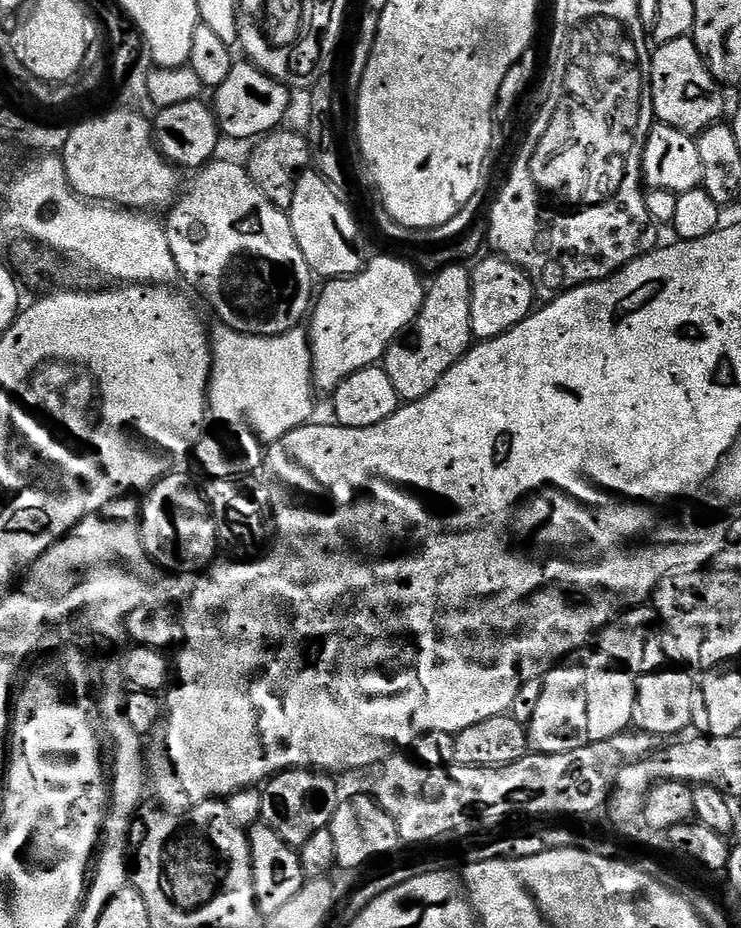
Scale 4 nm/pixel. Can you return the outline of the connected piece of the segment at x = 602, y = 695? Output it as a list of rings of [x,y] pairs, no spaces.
[[[598,650],[584,655],[576,658],[581,660],[557,664],[542,677],[542,699],[534,709],[534,718],[526,726],[528,747],[533,753],[566,754],[629,731],[636,701],[636,680],[632,673],[624,671]]]

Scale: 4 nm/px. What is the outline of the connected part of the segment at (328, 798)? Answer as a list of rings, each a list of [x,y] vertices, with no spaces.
[[[292,768],[289,772],[280,772],[271,777],[260,792],[261,821],[274,829],[286,843],[300,849],[310,839],[310,834],[318,834],[318,830],[331,825],[342,799],[336,780],[335,775],[313,772],[310,768]]]

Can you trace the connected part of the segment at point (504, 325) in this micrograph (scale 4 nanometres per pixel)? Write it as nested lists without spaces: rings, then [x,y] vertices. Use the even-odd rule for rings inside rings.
[[[488,254],[485,260],[471,265],[470,271],[470,326],[477,341],[498,338],[506,334],[506,330],[518,326],[518,322],[532,315],[538,297],[530,278],[521,268],[514,266],[502,256]]]

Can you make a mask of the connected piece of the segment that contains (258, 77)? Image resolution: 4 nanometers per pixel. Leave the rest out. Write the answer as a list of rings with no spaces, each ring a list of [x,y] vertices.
[[[251,62],[233,63],[230,74],[226,74],[226,82],[215,89],[214,111],[216,123],[221,133],[230,138],[250,138],[256,140],[277,131],[284,123],[290,89],[280,84],[273,76],[268,76]]]

